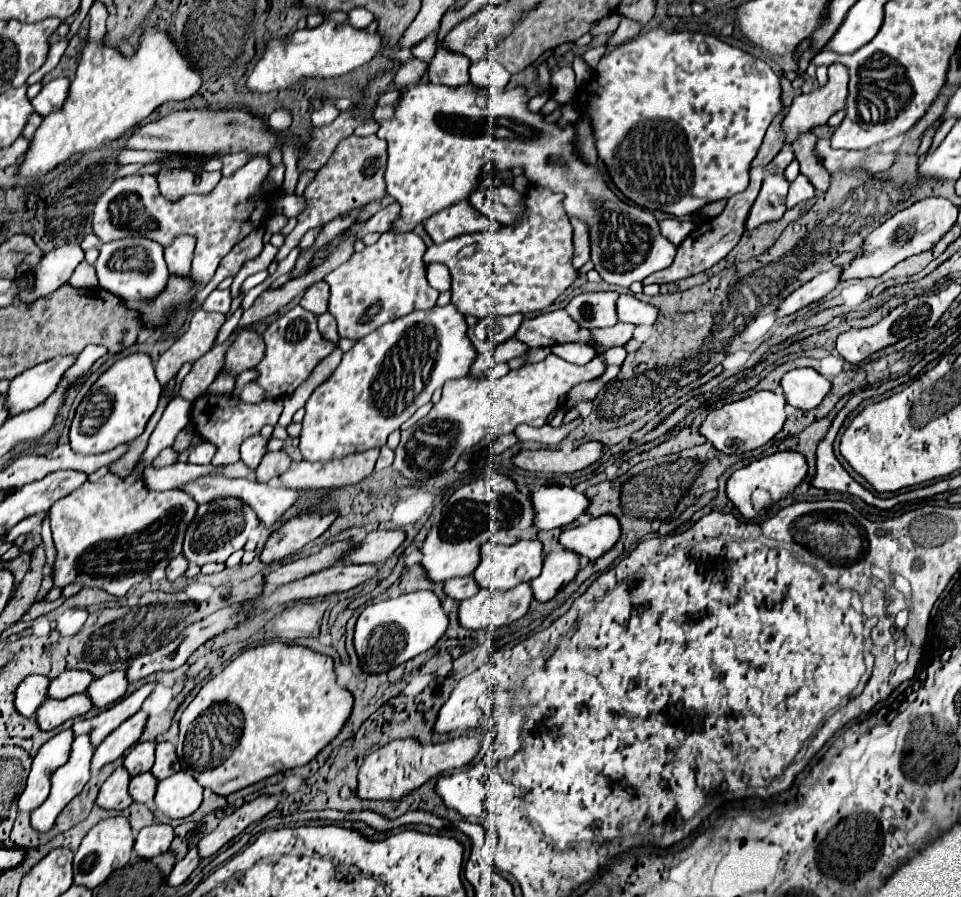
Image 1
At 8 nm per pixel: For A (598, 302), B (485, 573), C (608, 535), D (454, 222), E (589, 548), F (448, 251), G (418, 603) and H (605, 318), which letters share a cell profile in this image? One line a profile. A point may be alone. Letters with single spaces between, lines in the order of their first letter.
A H
B
C E
D
F
G

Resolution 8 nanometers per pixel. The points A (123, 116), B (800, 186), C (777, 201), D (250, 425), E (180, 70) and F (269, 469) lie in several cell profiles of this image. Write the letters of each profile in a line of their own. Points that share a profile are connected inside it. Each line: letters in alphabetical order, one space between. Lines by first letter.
A E
B
C
D
F

